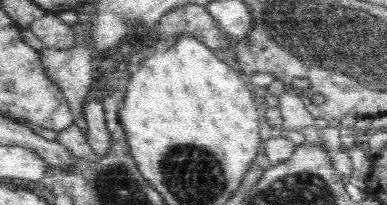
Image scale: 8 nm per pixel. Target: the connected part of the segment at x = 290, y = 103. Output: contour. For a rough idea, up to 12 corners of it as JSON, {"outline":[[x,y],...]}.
{"outline":[[291,91],[279,94],[281,129],[300,132],[315,123],[306,99]]}

